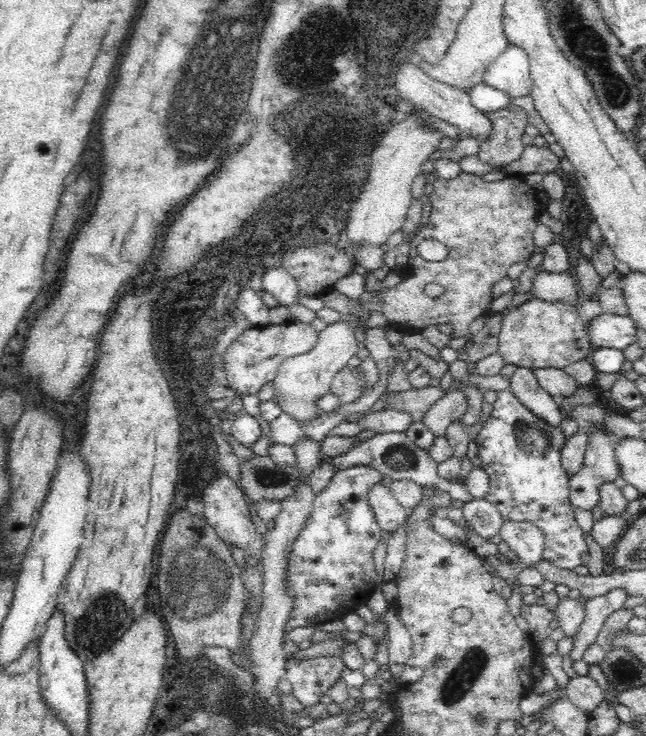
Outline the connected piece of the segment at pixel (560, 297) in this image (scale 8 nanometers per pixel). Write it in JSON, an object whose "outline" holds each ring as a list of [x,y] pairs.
{"outline":[[[542,268],[533,276],[532,282],[535,296],[546,302],[577,304],[578,290],[568,271],[550,273]]]}

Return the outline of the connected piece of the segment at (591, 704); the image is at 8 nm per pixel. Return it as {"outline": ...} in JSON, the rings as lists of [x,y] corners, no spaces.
{"outline":[[[588,675],[571,678],[565,686],[565,692],[568,701],[572,701],[574,706],[588,716],[591,716],[591,712],[605,700],[605,690]]]}

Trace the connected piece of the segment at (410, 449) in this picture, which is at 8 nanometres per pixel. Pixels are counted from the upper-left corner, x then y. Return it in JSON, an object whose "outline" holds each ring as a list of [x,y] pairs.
{"outline":[[[384,432],[376,433],[359,445],[352,447],[352,452],[342,454],[342,456],[327,457],[322,460],[322,463],[328,462],[335,466],[338,471],[350,466],[370,466],[378,470],[381,474],[390,476],[393,480],[412,480],[416,485],[423,487],[436,487],[436,490],[447,493],[452,500],[473,502],[475,499],[472,494],[462,486],[455,482],[454,479],[445,480],[440,478],[437,472],[437,463],[429,456],[429,452],[417,446],[407,433],[403,432]]]}

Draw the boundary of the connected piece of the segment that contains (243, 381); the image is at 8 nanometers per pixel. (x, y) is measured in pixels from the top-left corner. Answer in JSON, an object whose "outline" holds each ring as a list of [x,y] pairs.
{"outline":[[[288,322],[268,325],[267,327],[250,327],[226,348],[222,356],[229,388],[240,395],[253,394],[270,382],[276,375],[285,358],[304,354],[314,348],[318,342],[318,332],[310,323]]]}

